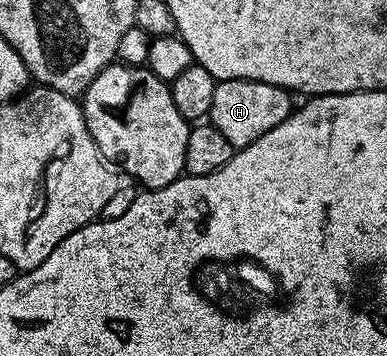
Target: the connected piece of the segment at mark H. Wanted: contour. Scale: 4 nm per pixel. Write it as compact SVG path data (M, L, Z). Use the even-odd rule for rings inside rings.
M223 79L216 82L216 93L212 93L212 109L208 121L216 129L220 129L224 137L228 137L228 141L235 149L241 149L252 145L252 141L264 137L268 129L276 129L280 121L290 116L292 110L290 99L291 92L284 87L251 79Z

